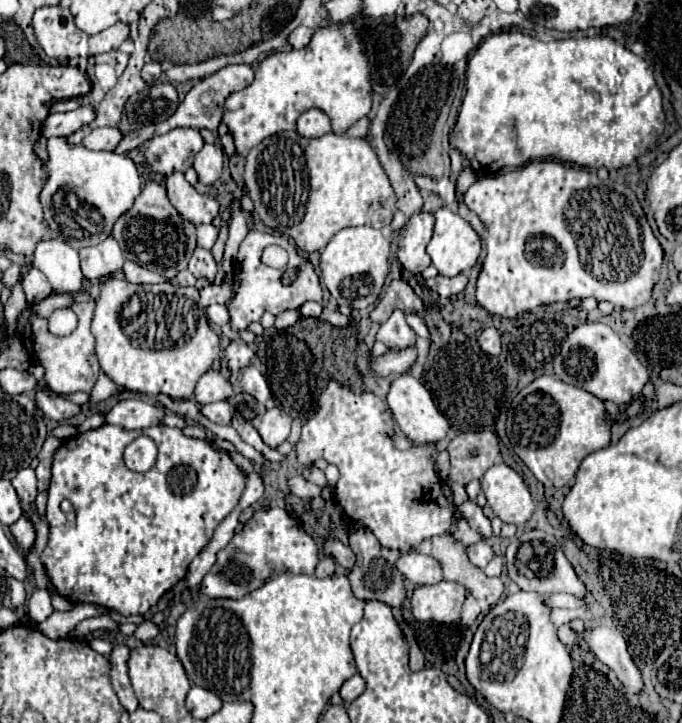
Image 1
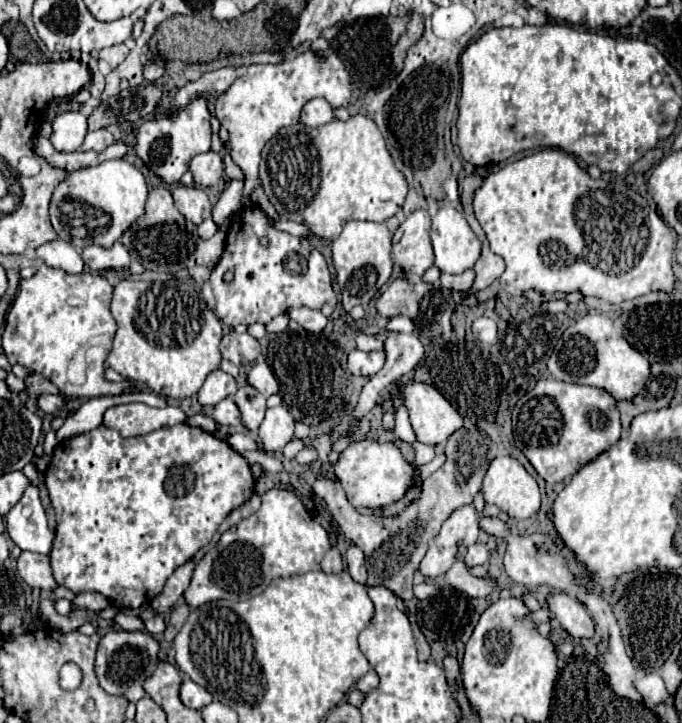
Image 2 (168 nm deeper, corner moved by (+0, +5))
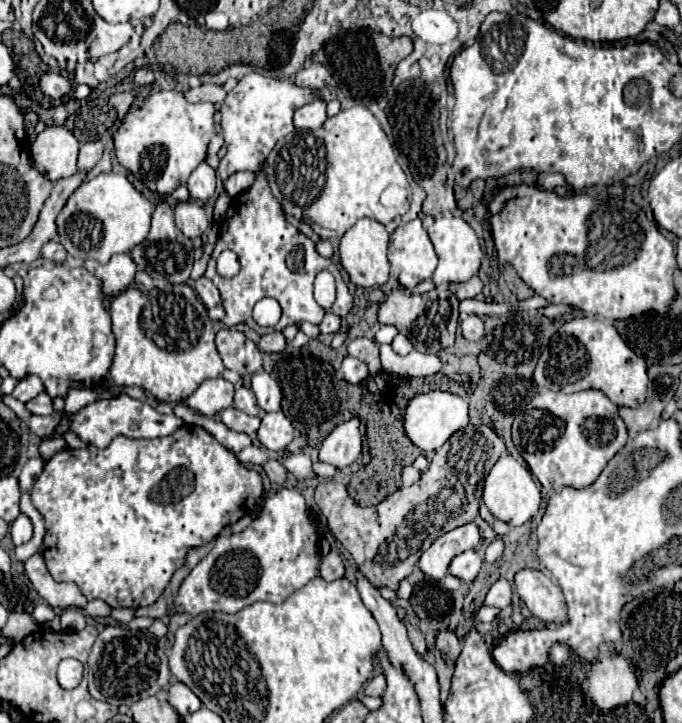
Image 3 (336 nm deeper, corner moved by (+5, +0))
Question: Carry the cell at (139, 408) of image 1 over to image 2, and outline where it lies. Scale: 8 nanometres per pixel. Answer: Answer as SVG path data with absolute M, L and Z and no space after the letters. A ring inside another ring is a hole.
M128 403L110 407L104 413L102 425L108 429L116 429L122 437L136 437L156 431L160 427L172 427L178 423L186 423L188 415L174 405L164 409L148 407L146 403Z

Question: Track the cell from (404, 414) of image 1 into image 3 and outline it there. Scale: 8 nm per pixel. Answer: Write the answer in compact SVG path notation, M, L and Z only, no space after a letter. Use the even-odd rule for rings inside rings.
M429 392L429 394L421 394L415 396L407 410L405 410L405 434L409 436L409 440L421 448L423 452L431 452L431 450L439 450L453 432L465 428L469 424L469 416L467 416L467 400L461 396L455 396L451 392Z

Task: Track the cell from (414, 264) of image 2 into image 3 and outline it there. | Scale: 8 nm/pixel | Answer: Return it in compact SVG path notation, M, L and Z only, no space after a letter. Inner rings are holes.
M411 220L399 226L389 240L391 274L403 288L415 288L419 282L431 278L437 268L437 254L421 226L421 220Z

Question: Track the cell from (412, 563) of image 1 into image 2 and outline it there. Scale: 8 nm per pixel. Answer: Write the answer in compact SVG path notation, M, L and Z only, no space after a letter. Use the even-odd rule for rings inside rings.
M472 505L456 509L444 522L440 535L430 541L426 557L420 563L420 573L426 577L444 575L456 561L458 543L470 546L478 541L478 513Z

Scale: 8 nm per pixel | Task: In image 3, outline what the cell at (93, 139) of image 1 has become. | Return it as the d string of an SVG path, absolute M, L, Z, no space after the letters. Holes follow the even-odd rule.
M85 142L81 144L81 150L79 150L79 170L83 172L89 172L103 156L103 144L101 142Z

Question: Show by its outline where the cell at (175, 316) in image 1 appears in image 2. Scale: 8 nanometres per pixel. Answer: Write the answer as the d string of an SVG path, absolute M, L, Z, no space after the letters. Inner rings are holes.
M122 279L112 297L112 315L118 321L118 331L114 337L112 351L106 359L106 365L126 379L146 383L154 393L168 397L168 399L186 399L198 393L206 377L220 367L220 339L222 339L222 325L220 319L208 309L206 301L200 297L198 289L192 281L186 279L168 279L168 281L130 281Z

